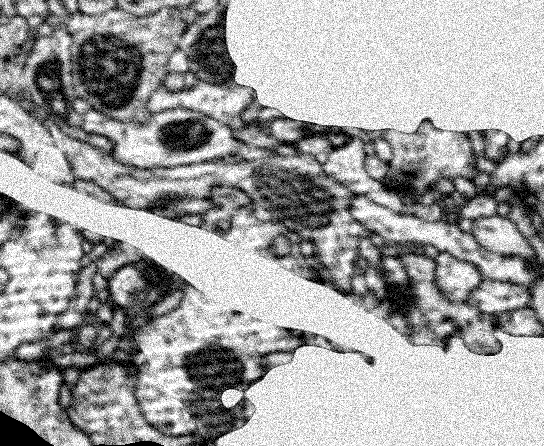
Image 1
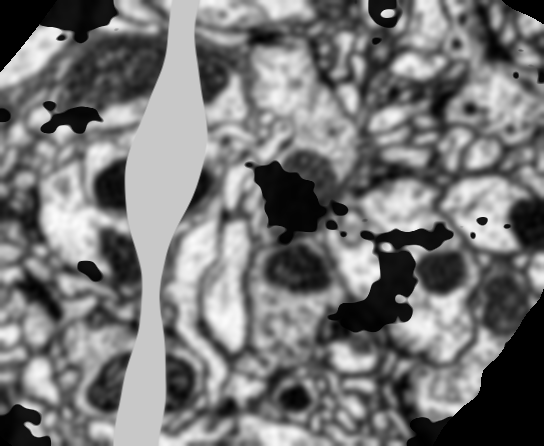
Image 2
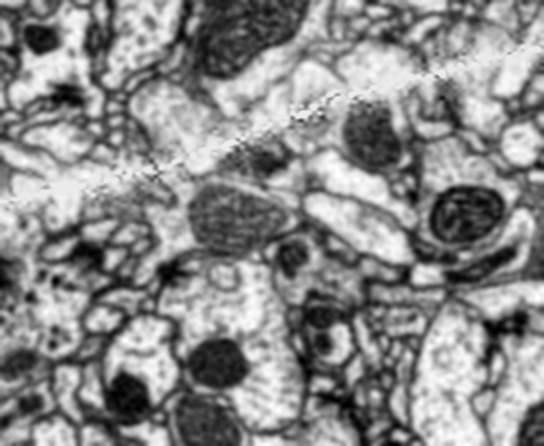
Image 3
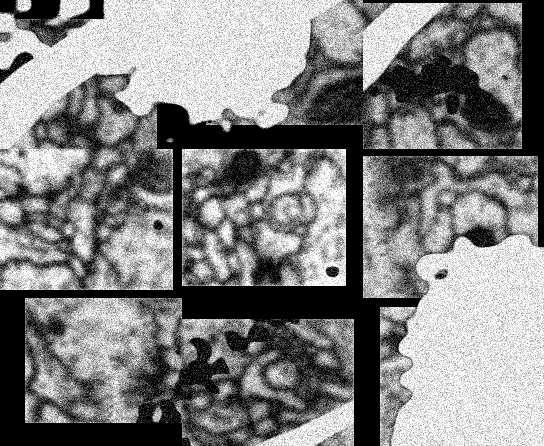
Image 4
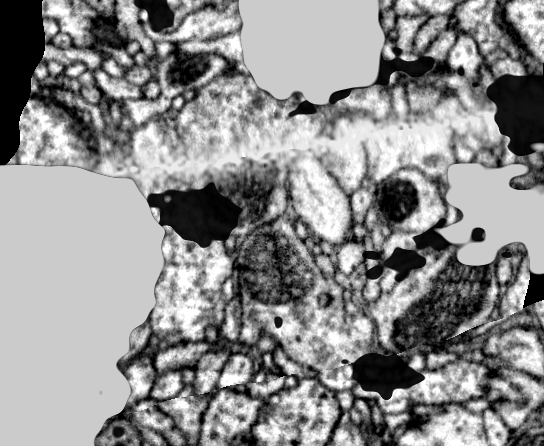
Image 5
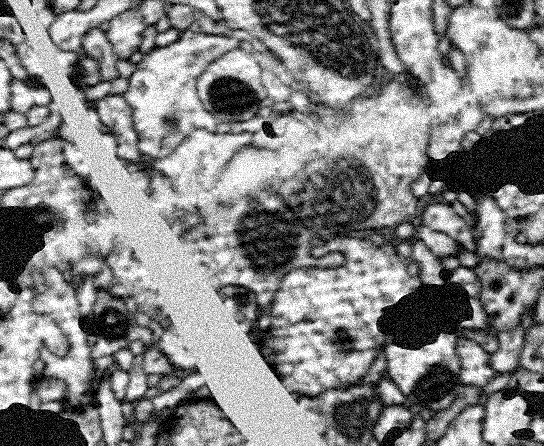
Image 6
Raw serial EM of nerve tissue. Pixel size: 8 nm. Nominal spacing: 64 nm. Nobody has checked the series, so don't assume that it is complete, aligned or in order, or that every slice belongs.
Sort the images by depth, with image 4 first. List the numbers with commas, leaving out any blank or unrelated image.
4, 5, 6, 2, 3, 1

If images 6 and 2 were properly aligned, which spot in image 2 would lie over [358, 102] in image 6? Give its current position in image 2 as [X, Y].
[252, 92]

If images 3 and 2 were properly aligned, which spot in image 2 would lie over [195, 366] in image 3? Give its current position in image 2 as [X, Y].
[459, 257]

